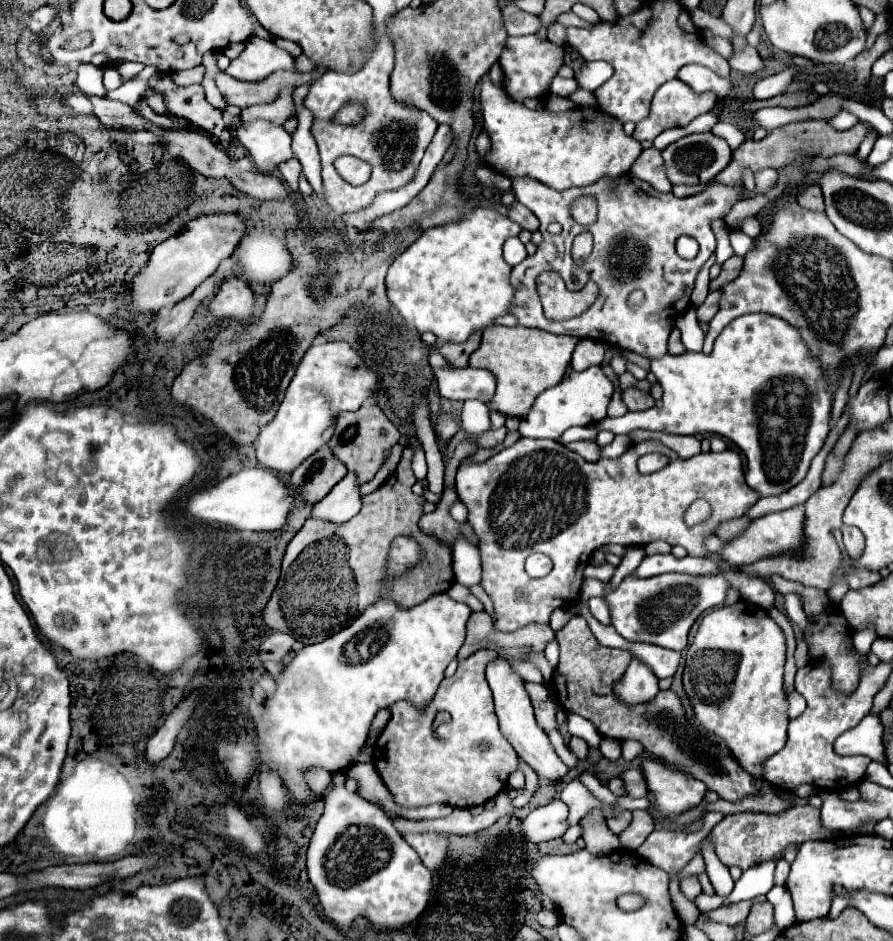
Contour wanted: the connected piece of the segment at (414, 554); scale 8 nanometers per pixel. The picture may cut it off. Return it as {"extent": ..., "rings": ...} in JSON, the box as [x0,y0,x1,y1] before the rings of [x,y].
{"extent":[388,537,420,575],"rings":[[[396,537],[388,555],[388,571],[392,575],[400,575],[402,571],[408,571],[408,563],[416,565],[420,559],[420,547],[410,537]]]}

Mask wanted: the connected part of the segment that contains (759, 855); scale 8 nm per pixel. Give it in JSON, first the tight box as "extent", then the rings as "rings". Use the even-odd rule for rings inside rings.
{"extent":[710,805,834,869],"rings":[[[794,805],[778,815],[768,813],[736,813],[726,815],[710,833],[710,841],[718,859],[724,865],[738,865],[740,869],[748,869],[758,861],[766,861],[780,853],[790,843],[802,843],[808,839],[828,839],[834,833],[820,825],[820,811],[812,805]]]}

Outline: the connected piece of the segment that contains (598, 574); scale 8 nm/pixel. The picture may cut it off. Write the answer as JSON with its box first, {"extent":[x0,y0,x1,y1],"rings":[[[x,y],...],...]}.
{"extent":[584,563,616,583],"rings":[[[604,563],[604,565],[598,565],[598,567],[588,565],[588,567],[584,569],[584,575],[586,575],[586,577],[594,577],[594,579],[598,579],[598,581],[602,581],[602,583],[608,583],[608,581],[612,579],[614,571],[616,571],[616,567],[610,565],[610,563]]]}

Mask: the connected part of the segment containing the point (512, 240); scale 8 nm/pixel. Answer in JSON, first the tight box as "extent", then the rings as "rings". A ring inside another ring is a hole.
{"extent":[504,237,526,267],"rings":[[[508,237],[504,241],[504,259],[512,267],[516,267],[518,263],[522,263],[526,259],[526,247],[518,237]]]}

